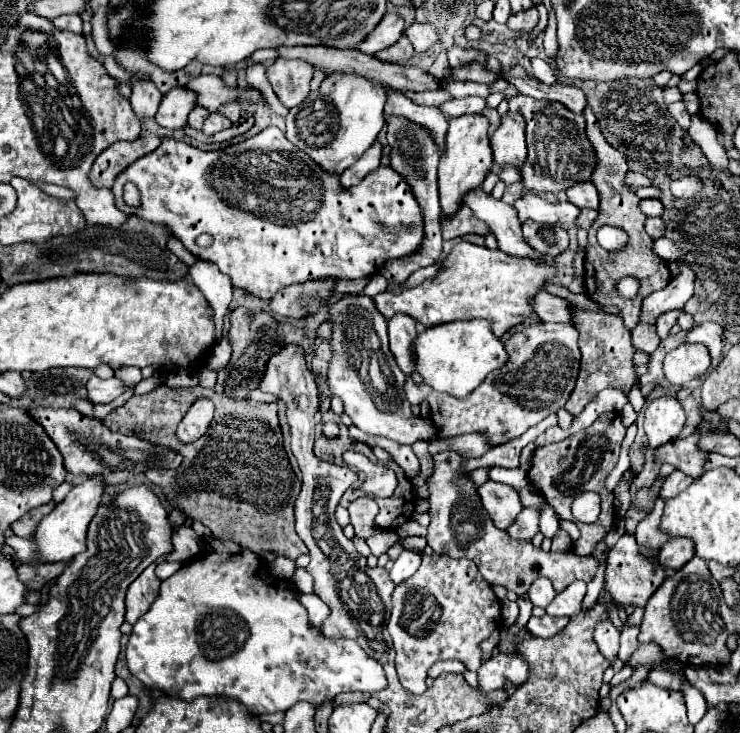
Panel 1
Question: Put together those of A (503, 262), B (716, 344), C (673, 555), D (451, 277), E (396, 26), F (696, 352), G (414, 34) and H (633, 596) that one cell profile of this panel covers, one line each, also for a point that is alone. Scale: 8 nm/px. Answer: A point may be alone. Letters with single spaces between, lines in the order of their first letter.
A D
B
C
E
F
G
H

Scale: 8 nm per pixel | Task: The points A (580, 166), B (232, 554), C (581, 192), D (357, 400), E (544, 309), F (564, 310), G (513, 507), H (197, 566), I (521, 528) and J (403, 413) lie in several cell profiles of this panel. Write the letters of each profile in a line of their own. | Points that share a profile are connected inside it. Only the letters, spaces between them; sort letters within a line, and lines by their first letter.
A
B H
C
D J
E F
G
I

